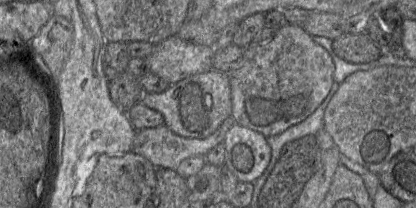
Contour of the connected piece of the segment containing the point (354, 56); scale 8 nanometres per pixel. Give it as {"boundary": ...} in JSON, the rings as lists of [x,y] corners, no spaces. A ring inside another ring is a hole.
{"boundary":[[[345,33],[332,40],[332,48],[338,57],[354,64],[372,62],[383,55],[380,46],[366,33]]]}

